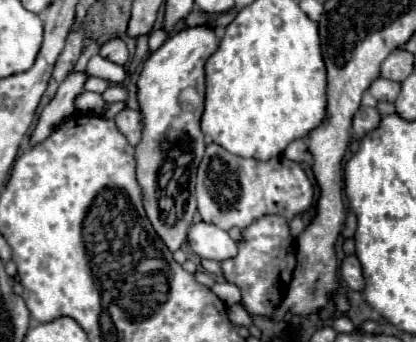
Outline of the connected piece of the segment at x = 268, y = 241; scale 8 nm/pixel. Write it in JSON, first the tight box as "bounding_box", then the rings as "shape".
{"bounding_box":[219,214,297,318],"shape":[[[269,214],[259,218],[241,230],[241,240],[237,242],[237,256],[219,262],[227,282],[241,290],[241,304],[251,316],[271,318],[275,308],[281,304],[289,282],[293,280],[293,270],[297,266],[295,258],[295,238],[289,232],[289,222],[283,216]]]}

